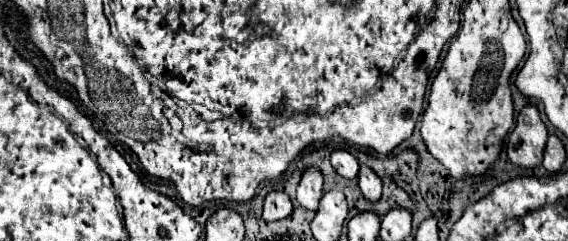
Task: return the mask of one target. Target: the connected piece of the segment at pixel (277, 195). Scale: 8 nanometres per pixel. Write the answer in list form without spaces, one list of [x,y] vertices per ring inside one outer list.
[[[270,192],[264,200],[264,212],[262,218],[266,222],[274,222],[274,220],[284,220],[286,216],[292,214],[292,202],[288,198],[286,192]]]

